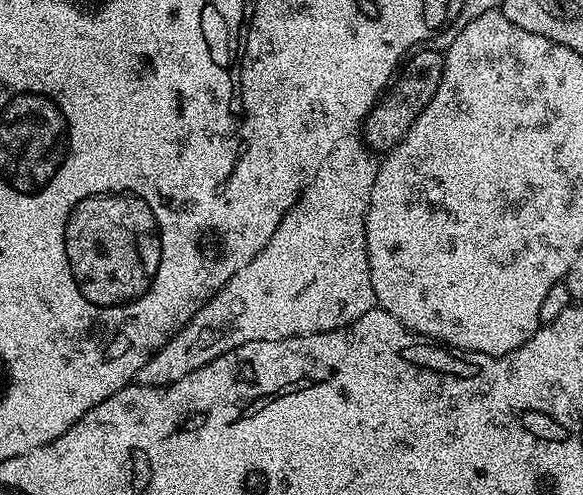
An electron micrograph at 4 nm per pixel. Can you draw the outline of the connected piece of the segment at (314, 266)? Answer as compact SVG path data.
M362 138L342 139L333 153L329 153L329 157L321 161L317 177L309 181L299 200L291 206L289 213L285 213L269 245L265 245L265 249L261 249L261 253L257 253L257 257L249 261L249 265L237 269L237 273L229 277L227 284L216 291L213 298L185 326L159 352L149 357L149 361L145 361L141 369L137 369L134 382L140 387L164 387L173 381L181 381L185 373L193 373L209 361L249 341L277 341L325 333L341 329L357 321L357 317L365 317L365 313L376 310L365 225L369 197L378 168L376 156Z

